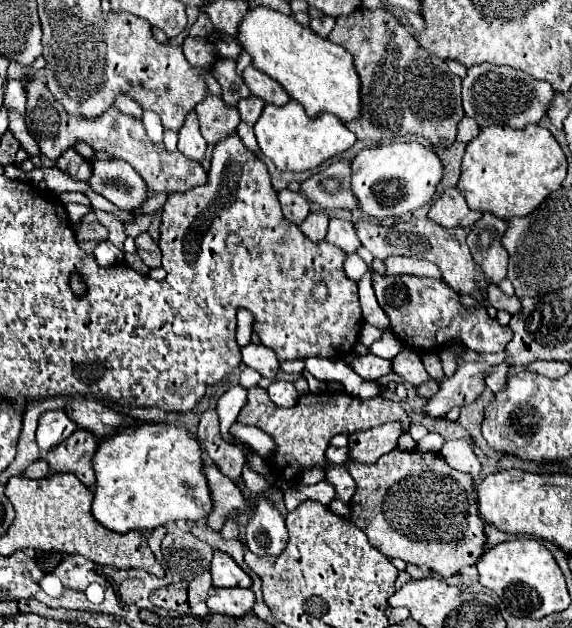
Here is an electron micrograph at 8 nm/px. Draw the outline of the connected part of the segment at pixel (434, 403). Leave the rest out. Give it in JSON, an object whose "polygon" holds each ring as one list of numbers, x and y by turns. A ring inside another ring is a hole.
{"polygon":[[484,361,462,363,456,373,440,381,440,391,428,401,424,415,442,419,456,405,470,405,484,393,484,369,490,369]]}

